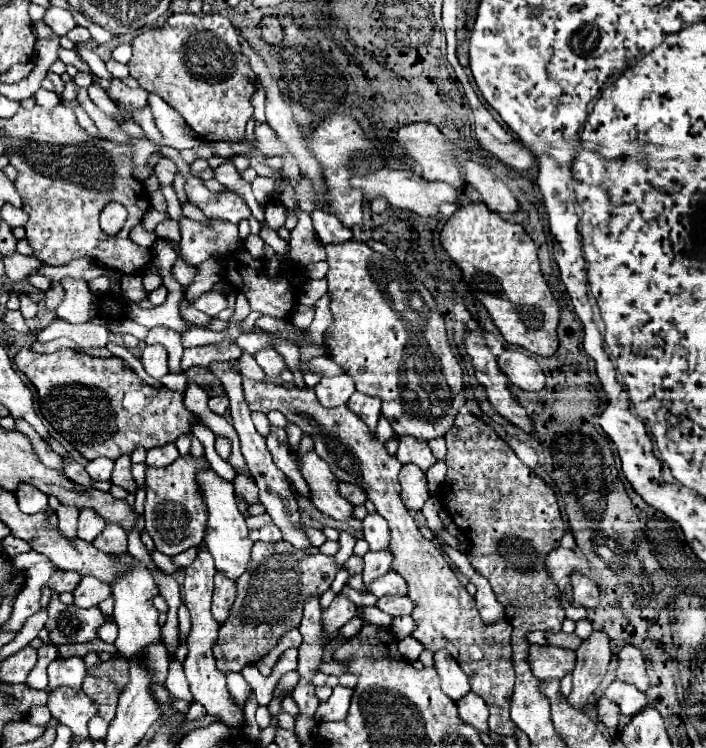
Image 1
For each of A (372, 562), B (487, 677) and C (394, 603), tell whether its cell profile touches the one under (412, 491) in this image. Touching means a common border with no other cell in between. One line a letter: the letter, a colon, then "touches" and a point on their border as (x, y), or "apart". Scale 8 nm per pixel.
A: apart
B: touches (400, 491)
C: apart

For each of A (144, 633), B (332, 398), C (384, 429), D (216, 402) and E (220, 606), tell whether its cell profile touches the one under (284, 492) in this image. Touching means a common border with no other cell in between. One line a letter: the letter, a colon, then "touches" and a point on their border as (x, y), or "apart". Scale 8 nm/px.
A: apart
B: apart
C: apart
D: touches (228, 403)
E: apart

